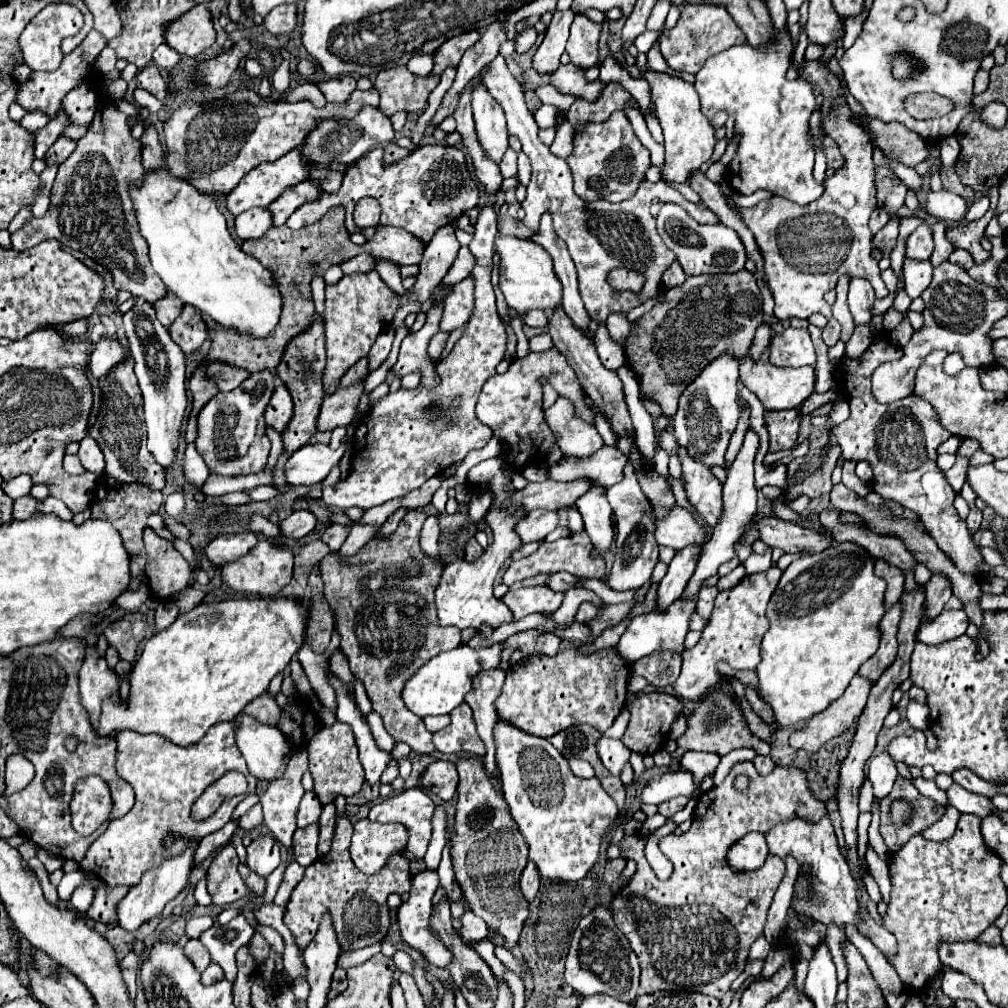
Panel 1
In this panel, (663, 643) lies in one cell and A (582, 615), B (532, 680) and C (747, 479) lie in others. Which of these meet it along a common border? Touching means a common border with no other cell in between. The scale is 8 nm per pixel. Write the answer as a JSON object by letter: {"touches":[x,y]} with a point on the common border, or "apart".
{"A":"apart","B":{"touches":[622,655]},"C":{"touches":[687,598]}}

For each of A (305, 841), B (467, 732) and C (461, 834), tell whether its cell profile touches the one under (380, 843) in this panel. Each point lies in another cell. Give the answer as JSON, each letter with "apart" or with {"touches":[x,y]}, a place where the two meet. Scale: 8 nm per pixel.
{"A":"apart","B":"apart","C":"apart"}

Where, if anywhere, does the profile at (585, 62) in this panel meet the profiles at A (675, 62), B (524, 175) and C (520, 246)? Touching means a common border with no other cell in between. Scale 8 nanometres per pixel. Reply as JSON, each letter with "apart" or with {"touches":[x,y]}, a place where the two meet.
{"A":"apart","B":"apart","C":"apart"}

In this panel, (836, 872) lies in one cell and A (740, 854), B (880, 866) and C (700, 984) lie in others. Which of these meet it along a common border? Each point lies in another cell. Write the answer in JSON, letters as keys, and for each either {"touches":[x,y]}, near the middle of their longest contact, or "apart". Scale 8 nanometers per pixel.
{"A":{"touches":[766,844]},"B":"apart","C":{"touches":[795,818]}}

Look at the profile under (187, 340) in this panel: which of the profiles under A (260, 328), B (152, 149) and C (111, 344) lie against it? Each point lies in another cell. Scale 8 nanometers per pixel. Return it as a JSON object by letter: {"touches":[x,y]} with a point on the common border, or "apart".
{"A":{"touches":[197,309]},"B":"apart","C":"apart"}

